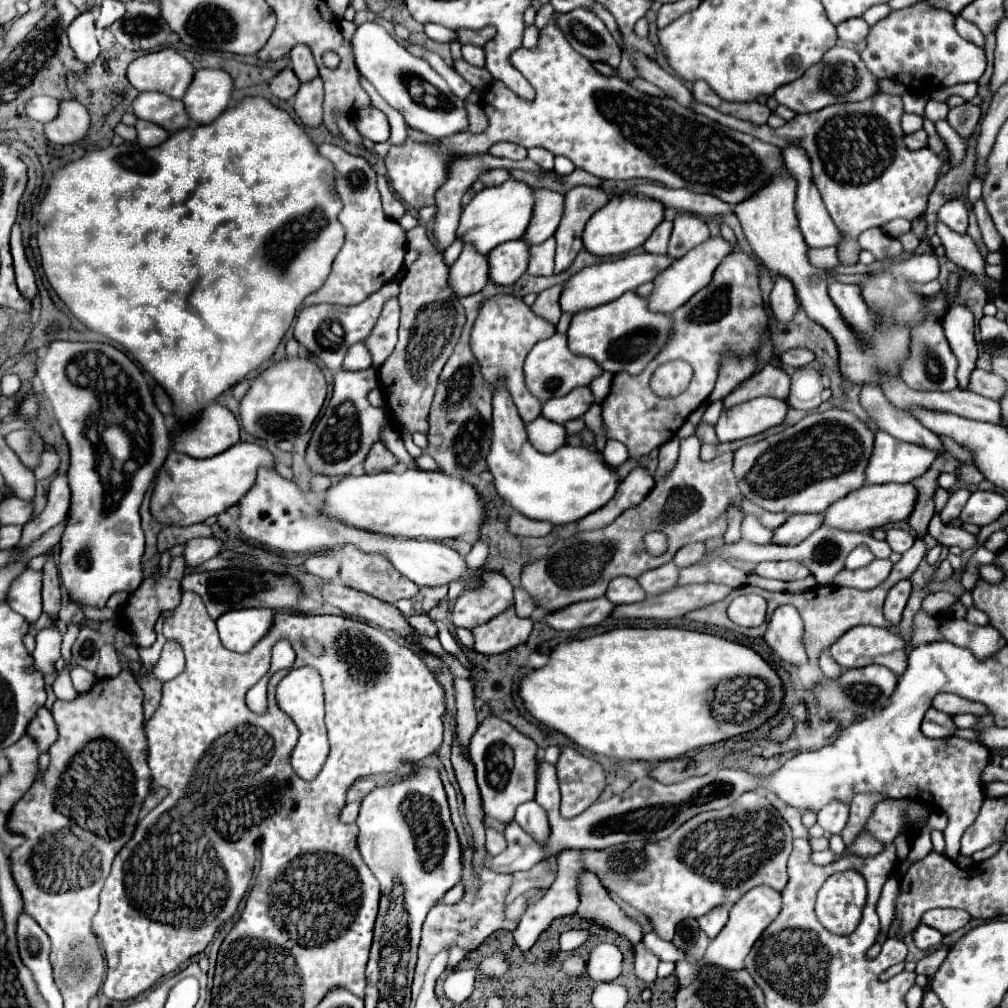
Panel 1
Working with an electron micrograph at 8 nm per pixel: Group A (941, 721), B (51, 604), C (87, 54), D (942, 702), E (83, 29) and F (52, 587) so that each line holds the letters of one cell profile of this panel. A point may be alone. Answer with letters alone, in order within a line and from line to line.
A
B F
C E
D

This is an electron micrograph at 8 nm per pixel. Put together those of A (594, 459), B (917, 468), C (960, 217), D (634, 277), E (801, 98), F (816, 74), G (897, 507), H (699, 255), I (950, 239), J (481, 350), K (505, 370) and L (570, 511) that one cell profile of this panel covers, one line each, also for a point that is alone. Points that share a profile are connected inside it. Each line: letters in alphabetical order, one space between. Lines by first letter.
A L
B
C
D
E F
G
H
I
J K

